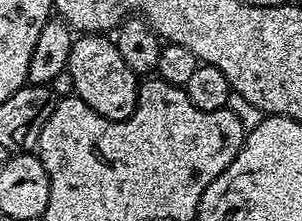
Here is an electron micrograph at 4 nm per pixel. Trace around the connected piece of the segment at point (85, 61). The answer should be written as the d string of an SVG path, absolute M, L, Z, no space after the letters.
M85 34L76 37L71 43L67 61L69 76L73 76L74 97L79 98L93 112L105 116L114 122L133 116L139 99L140 79L131 71L129 64L121 60L114 41L102 34Z

